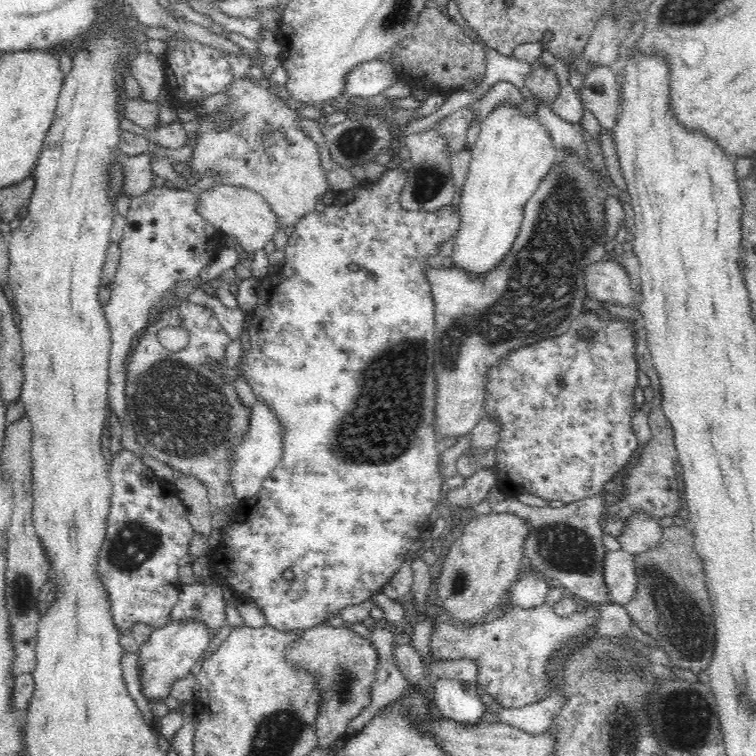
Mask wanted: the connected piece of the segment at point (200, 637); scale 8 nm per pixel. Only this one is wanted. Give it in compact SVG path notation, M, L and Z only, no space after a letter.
M182 619L171 620L162 628L153 629L150 640L140 645L138 649L139 664L141 668L140 681L142 682L143 695L146 699L164 699L170 694L172 684L180 678L191 674L194 662L202 658L202 654L208 650L212 642L210 631L204 621Z

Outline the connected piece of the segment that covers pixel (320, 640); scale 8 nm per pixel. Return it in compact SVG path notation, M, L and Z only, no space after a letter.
M322 623L306 629L300 640L286 650L286 659L296 669L308 669L320 686L320 706L316 716L318 748L328 749L346 732L348 724L371 703L372 684L379 663L370 639L363 638L347 626Z

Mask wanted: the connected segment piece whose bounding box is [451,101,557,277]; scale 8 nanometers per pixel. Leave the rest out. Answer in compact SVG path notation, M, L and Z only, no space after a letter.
M508 101L498 106L480 122L481 129L477 141L471 147L471 160L467 179L461 188L460 230L454 238L453 266L476 277L483 277L493 271L503 256L512 248L523 219L524 204L532 198L543 176L552 168L556 150L554 139L546 125L537 115L528 115L520 109L522 103Z

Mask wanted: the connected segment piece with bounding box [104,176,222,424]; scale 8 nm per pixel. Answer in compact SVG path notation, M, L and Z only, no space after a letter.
M202 176L186 190L153 185L146 194L132 196L130 209L125 215L127 223L123 228L123 239L120 241L118 272L110 286L110 298L104 306L112 335L108 407L122 424L127 420L127 367L124 360L131 354L142 328L147 328L151 309L176 282L196 279L222 246L221 234L198 213L199 200L196 196L208 190L212 184L215 184L213 176Z

